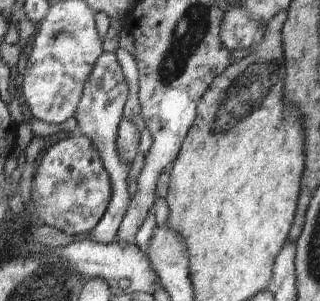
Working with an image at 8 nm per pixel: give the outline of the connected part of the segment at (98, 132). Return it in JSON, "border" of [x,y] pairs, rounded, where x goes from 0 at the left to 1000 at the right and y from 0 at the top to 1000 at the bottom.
{"border":[[[322,169],[306,203],[294,209],[294,226],[275,269],[263,276],[263,299],[238,375],[231,375],[231,395],[241,395],[244,422],[256,445],[281,455],[281,468],[313,502],[319,542],[325,542],[325,555],[331,555],[331,568],[344,581],[344,601],[350,601],[350,654],[344,654],[331,708],[325,708],[300,757],[281,767],[281,797],[325,814],[356,807],[366,797],[366,771],[409,661],[400,645],[400,581],[409,555],[406,548],[388,548],[388,535],[369,522],[369,502],[363,502],[366,432],[381,399],[397,326],[400,282],[394,282],[394,262],[388,262],[381,223],[366,186],[359,176]]]}

